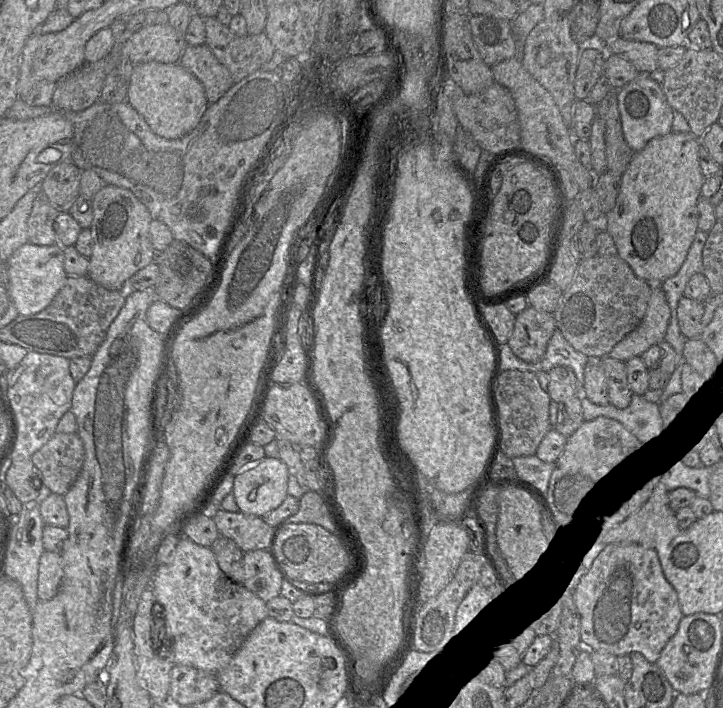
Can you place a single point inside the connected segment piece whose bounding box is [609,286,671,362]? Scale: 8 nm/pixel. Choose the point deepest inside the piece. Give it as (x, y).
(651, 331)

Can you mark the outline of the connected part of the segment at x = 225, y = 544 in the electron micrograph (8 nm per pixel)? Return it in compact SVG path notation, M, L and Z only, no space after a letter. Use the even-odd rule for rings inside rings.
M219 535L214 541L211 549L215 555L219 568L224 574L232 581L242 584L244 580L244 552L233 540L222 535Z

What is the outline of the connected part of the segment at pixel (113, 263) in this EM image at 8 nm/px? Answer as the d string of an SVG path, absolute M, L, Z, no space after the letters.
M104 184L91 200L93 251L87 276L106 289L125 292L126 281L156 257L149 233L151 214L130 190L110 184Z

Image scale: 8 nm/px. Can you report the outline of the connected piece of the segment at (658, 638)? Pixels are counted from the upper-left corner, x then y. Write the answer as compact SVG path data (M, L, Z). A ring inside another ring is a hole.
M638 544L605 545L572 591L572 601L580 616L582 646L589 651L608 652L615 657L639 652L651 663L656 663L683 617L677 593L664 576L657 552Z

